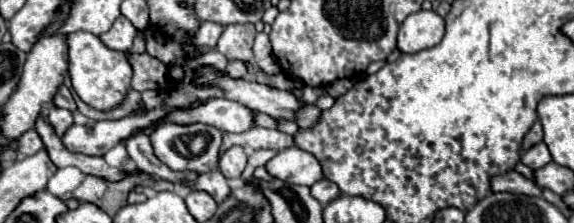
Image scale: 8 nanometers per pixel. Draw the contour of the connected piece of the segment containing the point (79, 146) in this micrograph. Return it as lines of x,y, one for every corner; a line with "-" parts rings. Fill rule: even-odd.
161,105
161,107
149,109
145,115
123,117
117,121
97,121
93,129
89,129
87,125
71,125
61,141
73,153
105,155
109,149
123,143
133,129
163,121
171,111
177,111
177,109
189,109
189,107

